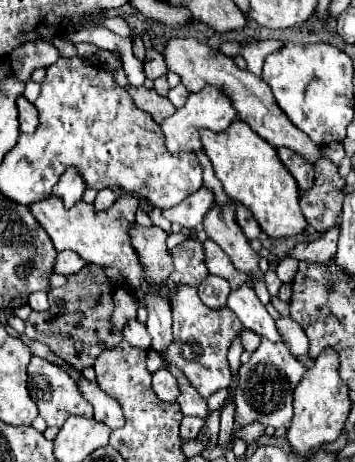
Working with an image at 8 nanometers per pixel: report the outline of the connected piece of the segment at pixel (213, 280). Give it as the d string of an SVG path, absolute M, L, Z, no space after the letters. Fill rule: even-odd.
M210 274L206 280L202 280L202 284L198 286L198 294L202 298L202 302L210 308L220 308L226 304L226 296L230 292L230 284L228 280L224 280L222 276L214 276Z

